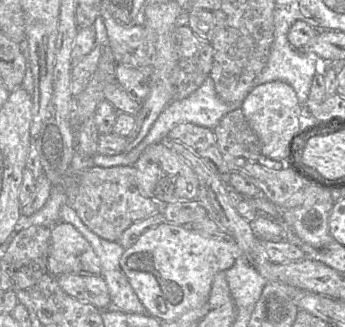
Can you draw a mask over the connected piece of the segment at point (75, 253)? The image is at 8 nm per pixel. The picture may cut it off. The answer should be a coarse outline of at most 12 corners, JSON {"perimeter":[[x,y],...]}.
{"perimeter":[[71,224],[52,226],[48,273],[101,275],[90,243]]}

